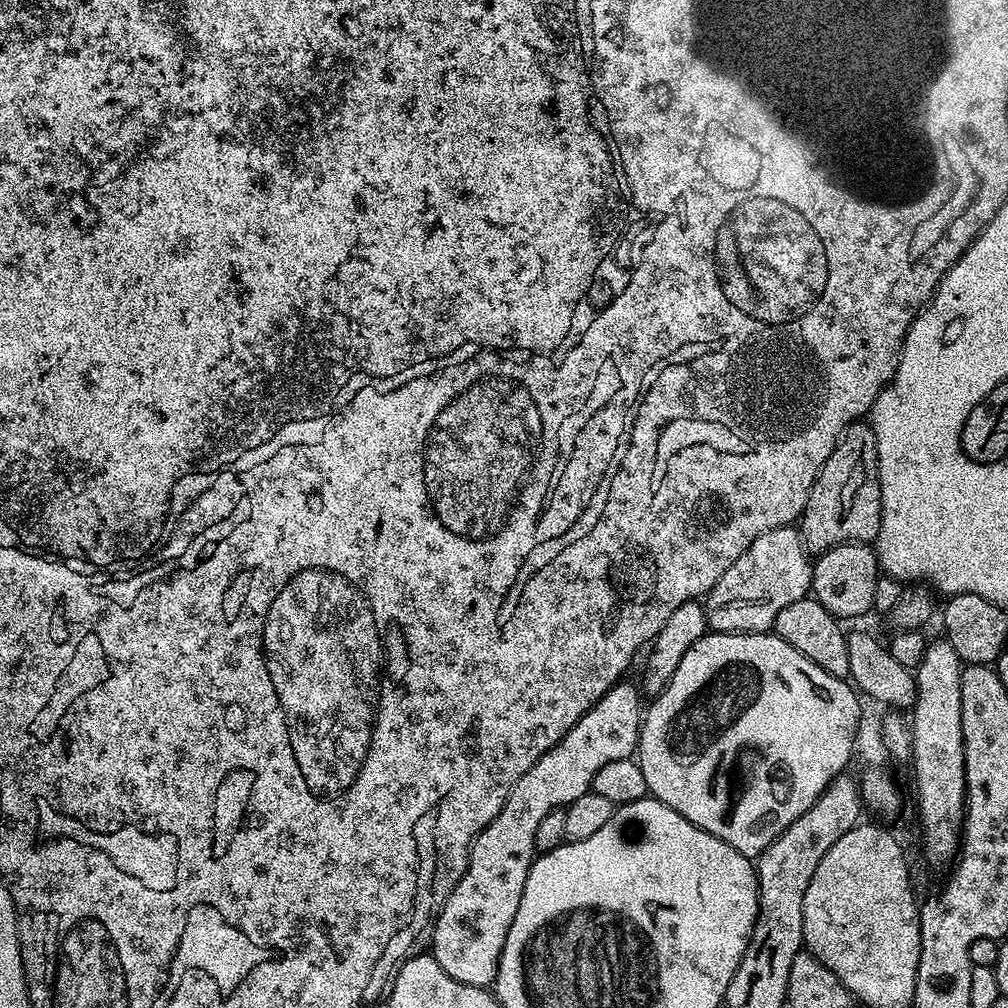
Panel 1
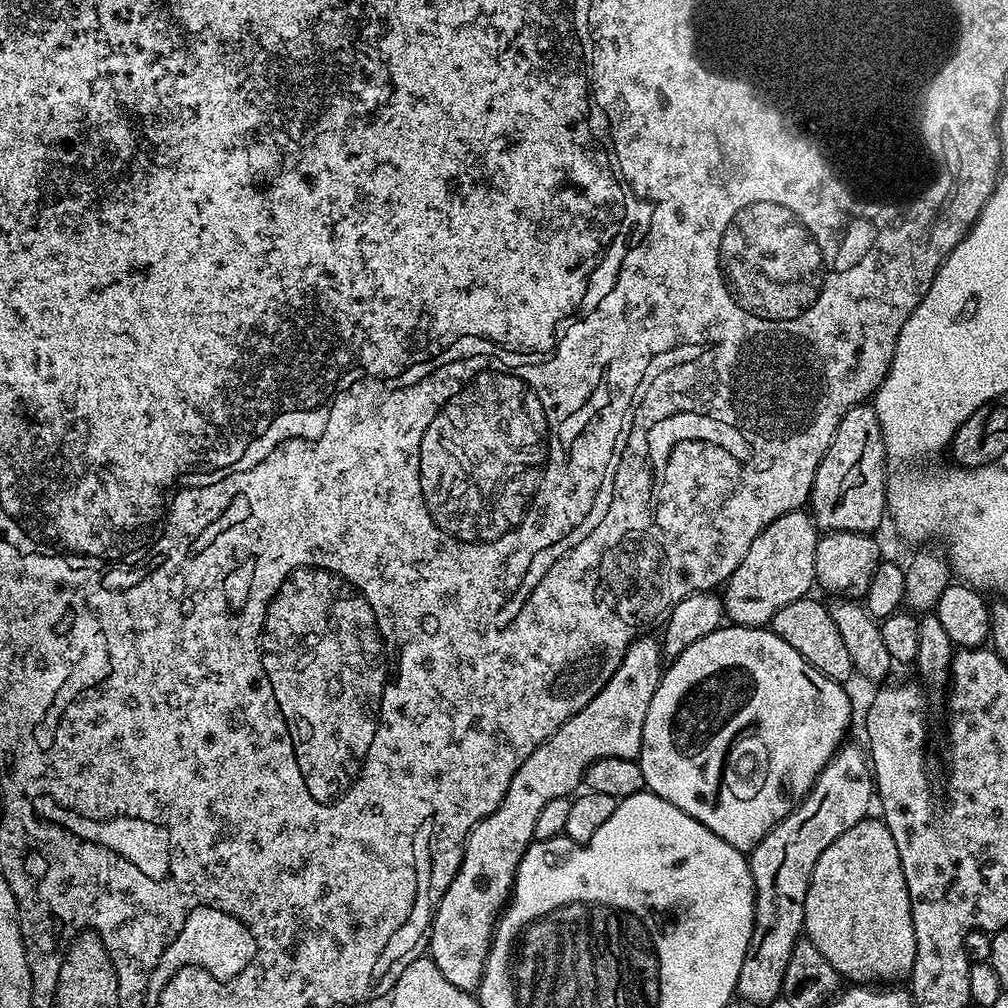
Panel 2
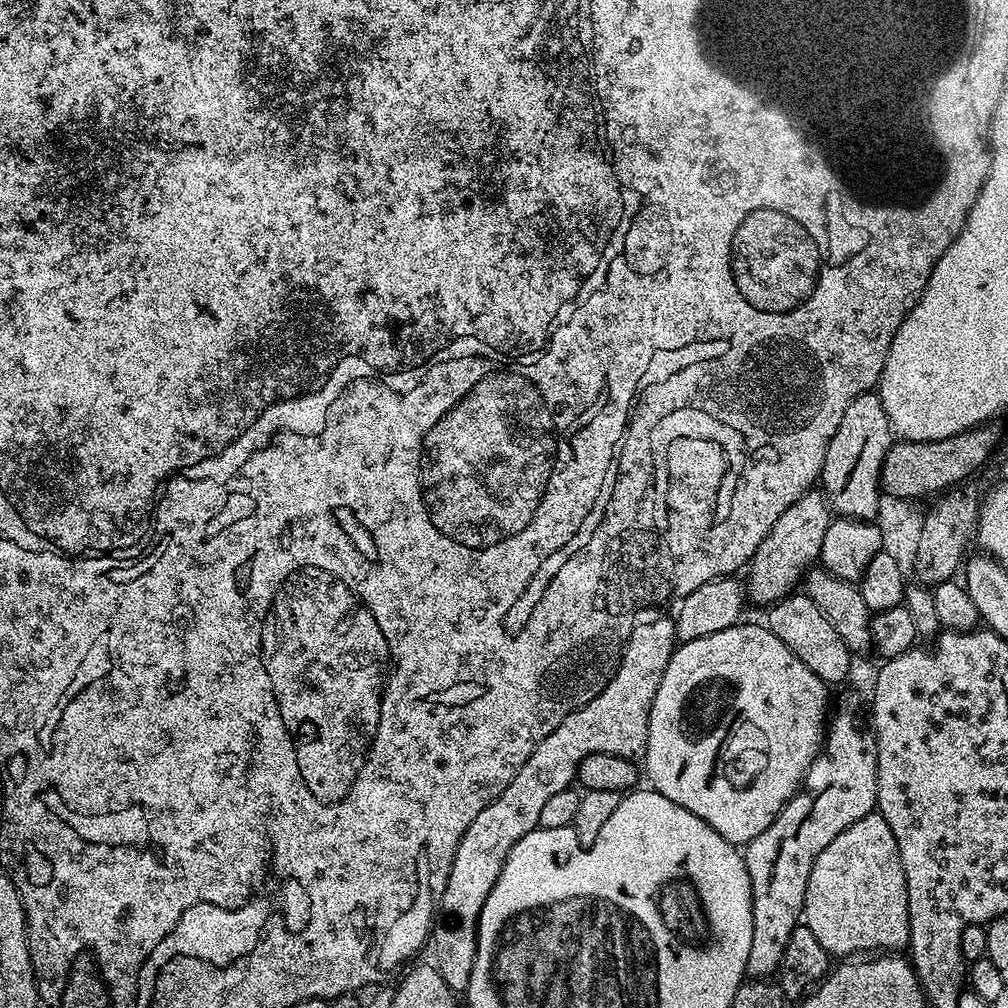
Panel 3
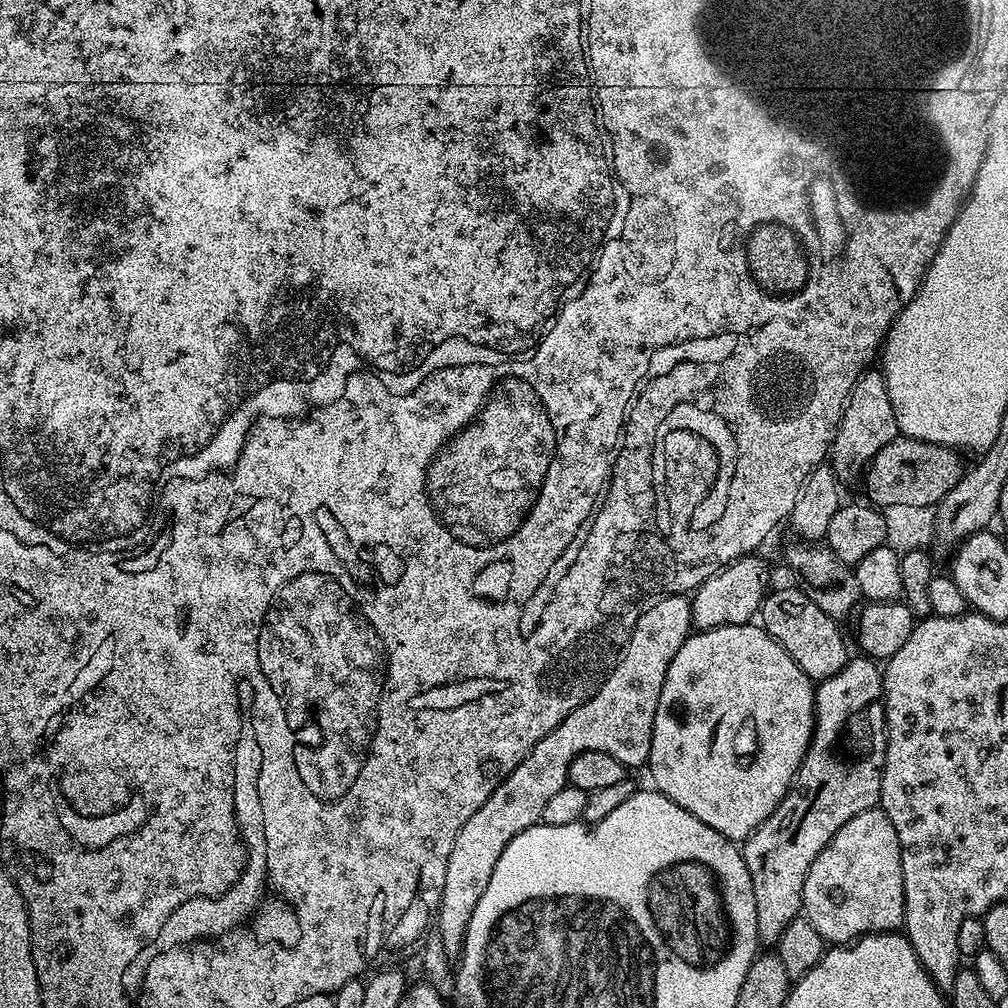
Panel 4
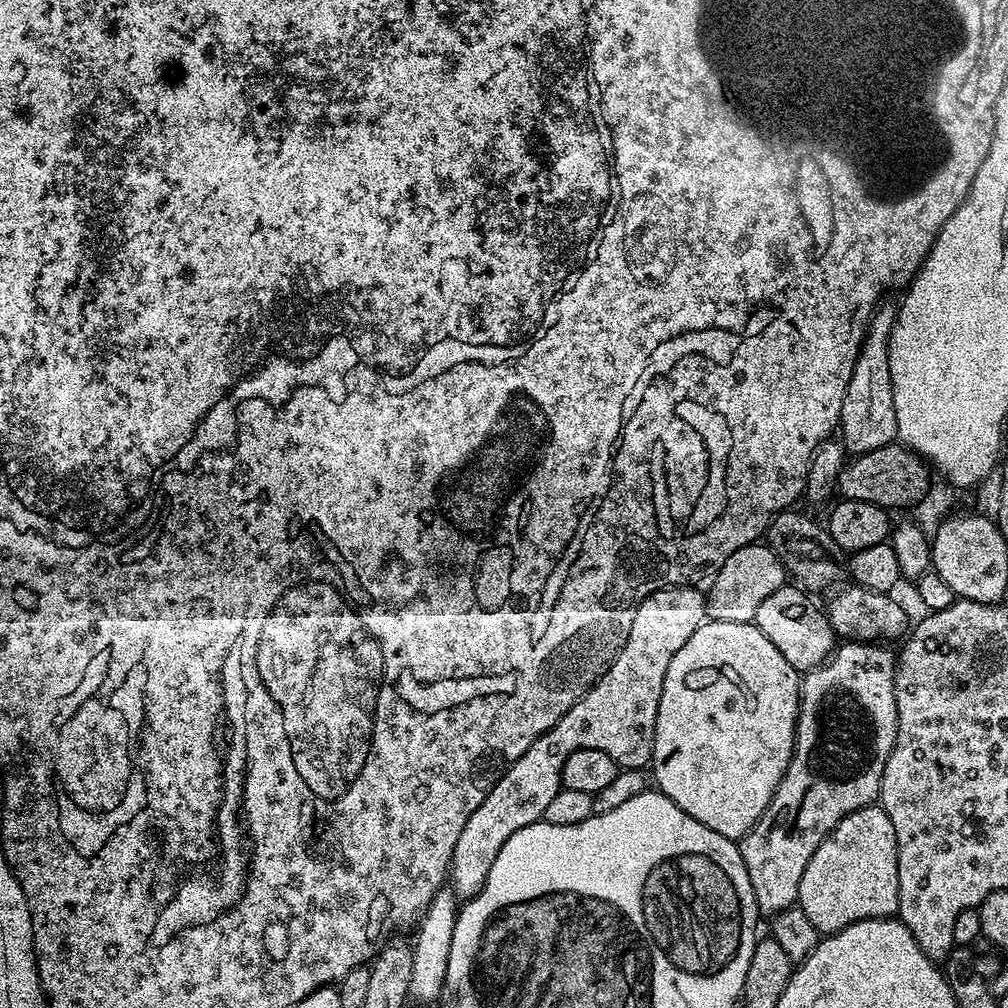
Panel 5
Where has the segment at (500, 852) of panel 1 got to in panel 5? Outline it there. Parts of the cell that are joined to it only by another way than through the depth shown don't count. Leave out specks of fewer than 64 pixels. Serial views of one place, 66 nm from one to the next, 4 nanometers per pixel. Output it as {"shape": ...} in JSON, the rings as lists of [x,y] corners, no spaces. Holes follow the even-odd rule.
{"shape":[[[677,586],[675,588],[664,588],[661,592],[650,594],[637,604],[632,613],[632,625],[630,634],[626,638],[626,646],[616,655],[616,661],[608,666],[593,686],[546,734],[542,734],[498,778],[498,782],[486,794],[482,806],[470,814],[466,822],[466,827],[462,829],[462,835],[458,837],[458,842],[454,842],[454,854],[452,855],[452,866],[450,869],[450,887],[452,893],[461,901],[470,900],[480,892],[488,877],[490,866],[494,866],[494,858],[498,858],[498,850],[506,846],[506,842],[518,830],[522,830],[531,824],[539,824],[544,819],[546,806],[554,794],[561,790],[560,775],[562,766],[574,750],[589,748],[590,750],[602,750],[602,754],[610,754],[614,762],[621,769],[643,768],[647,769],[652,762],[652,751],[654,750],[654,730],[658,722],[658,702],[662,698],[662,682],[666,682],[666,670],[670,670],[670,658],[690,642],[690,634],[698,630],[706,622],[708,606],[706,596],[703,591],[699,592],[696,586]]]}

